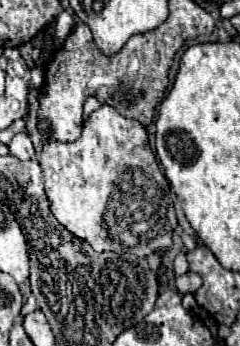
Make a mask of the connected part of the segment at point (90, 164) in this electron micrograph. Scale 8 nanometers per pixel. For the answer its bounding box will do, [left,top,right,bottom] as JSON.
[39,106,177,258]

